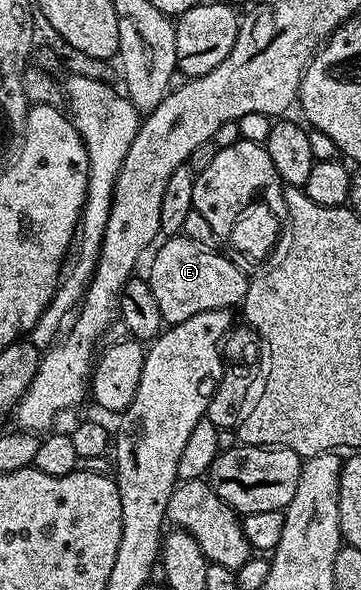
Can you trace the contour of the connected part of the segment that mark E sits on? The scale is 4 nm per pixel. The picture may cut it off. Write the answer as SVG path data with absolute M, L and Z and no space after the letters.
M182 234L168 236L162 242L154 249L151 273L146 273L145 279L153 290L153 298L157 298L164 325L180 324L185 318L193 318L193 314L205 314L205 310L231 310L234 304L242 305L249 276L234 264L230 255L211 252L215 250Z

